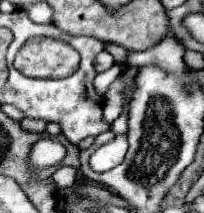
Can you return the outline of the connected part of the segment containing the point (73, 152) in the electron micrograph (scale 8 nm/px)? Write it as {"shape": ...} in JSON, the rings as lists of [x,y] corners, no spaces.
{"shape":[[[59,134],[55,140],[59,140],[65,148],[67,148],[67,156],[63,158],[63,164],[69,164],[69,166],[75,166],[75,168],[79,168],[79,150],[63,136],[63,134]]]}

